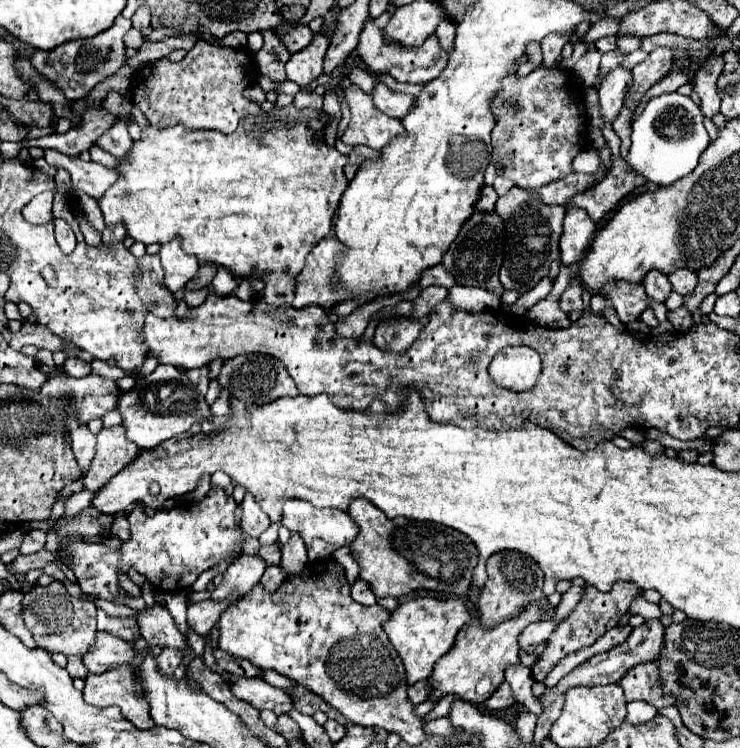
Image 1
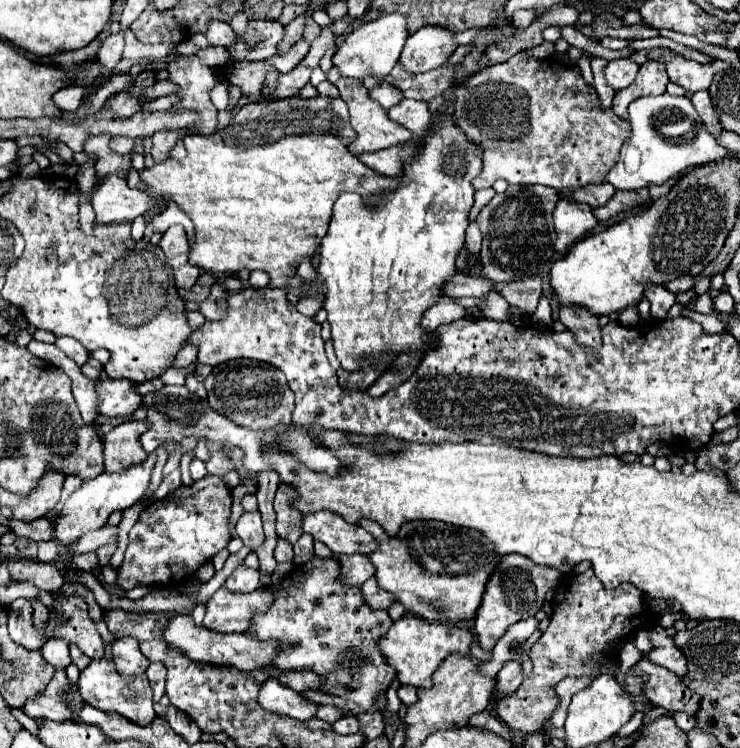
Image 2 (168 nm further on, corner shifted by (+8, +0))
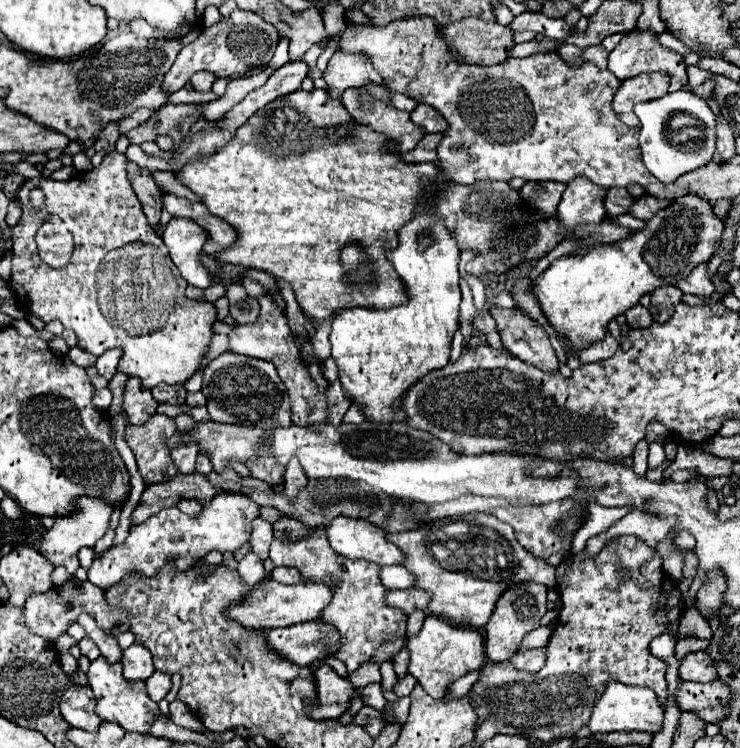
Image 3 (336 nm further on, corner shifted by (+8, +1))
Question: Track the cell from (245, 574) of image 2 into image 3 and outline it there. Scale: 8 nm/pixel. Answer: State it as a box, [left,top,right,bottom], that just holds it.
[238,552,266,588]

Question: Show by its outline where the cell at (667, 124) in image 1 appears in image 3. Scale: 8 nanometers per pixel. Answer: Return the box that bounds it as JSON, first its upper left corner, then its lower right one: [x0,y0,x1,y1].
[634,92,714,184]

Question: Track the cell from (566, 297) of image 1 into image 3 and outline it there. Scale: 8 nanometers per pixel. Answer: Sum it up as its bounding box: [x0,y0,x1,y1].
[578,334,618,364]

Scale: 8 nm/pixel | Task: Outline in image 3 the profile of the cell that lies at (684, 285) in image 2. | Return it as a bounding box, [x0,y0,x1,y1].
[678,264,714,296]

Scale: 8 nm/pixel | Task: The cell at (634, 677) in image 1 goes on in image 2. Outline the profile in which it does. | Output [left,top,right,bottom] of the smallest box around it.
[634,661,698,715]

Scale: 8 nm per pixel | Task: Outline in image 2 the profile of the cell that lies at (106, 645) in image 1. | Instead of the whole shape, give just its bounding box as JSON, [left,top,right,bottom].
[112,637,150,677]

